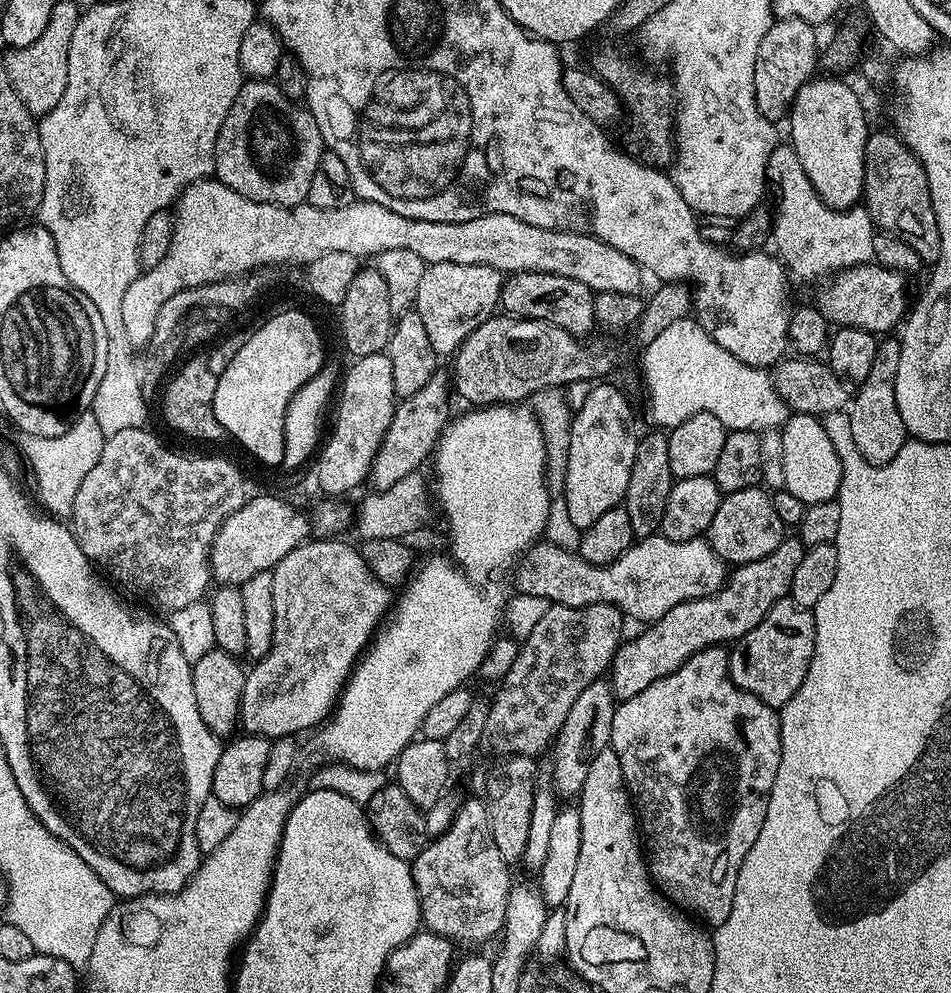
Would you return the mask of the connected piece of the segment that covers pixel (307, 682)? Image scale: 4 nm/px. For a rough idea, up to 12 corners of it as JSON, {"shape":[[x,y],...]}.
{"shape":[[344,538],[271,574],[274,642],[245,675],[248,734],[329,719],[393,607]]}

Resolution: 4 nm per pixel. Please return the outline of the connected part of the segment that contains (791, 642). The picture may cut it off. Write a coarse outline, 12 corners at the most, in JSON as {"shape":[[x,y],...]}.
{"shape":[[779,600],[731,645],[728,677],[777,710],[814,658],[816,617]]}

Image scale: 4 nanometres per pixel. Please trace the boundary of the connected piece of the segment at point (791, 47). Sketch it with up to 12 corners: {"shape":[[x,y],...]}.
{"shape":[[773,19],[754,62],[762,118],[789,115],[818,68],[816,32]]}

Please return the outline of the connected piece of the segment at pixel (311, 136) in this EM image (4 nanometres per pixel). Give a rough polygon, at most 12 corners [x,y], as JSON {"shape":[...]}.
{"shape":[[245,79],[214,176],[259,204],[307,201],[318,122]]}

